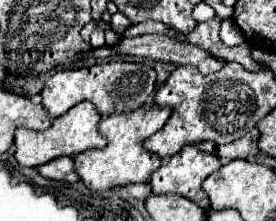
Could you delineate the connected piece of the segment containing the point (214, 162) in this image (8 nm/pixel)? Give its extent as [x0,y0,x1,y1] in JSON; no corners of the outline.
[150,145,222,205]

